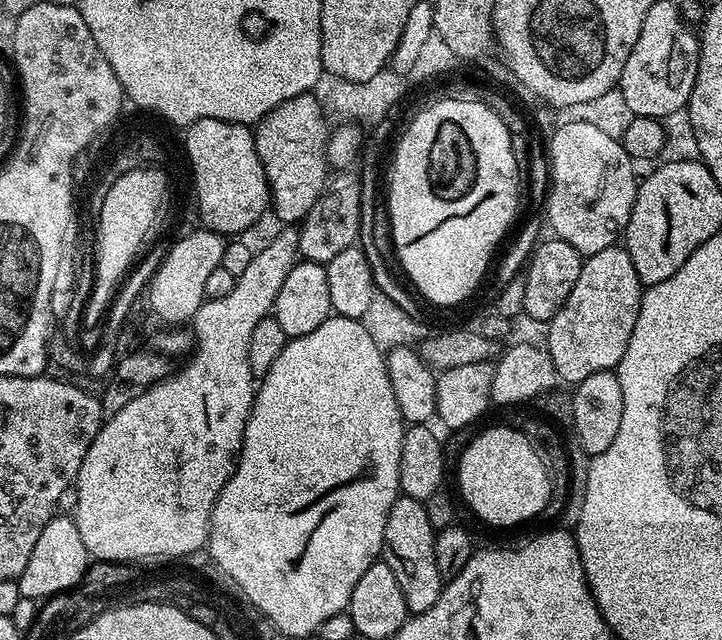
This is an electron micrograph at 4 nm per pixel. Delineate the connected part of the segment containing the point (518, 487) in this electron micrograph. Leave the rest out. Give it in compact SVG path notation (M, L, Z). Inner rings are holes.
M519 427L488 428L478 433L460 456L460 496L478 519L496 528L512 528L549 507L552 487L542 458Z

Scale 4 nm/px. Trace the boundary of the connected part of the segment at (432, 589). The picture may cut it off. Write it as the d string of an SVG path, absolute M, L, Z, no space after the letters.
M403 494L397 496L386 518L382 559L386 566L390 566L390 570L394 570L394 578L398 578L398 587L402 590L402 598L406 598L409 613L430 610L430 606L438 602L445 586L445 581L440 579L438 562L434 562L435 541L436 532L430 526L430 518L426 518L424 501Z

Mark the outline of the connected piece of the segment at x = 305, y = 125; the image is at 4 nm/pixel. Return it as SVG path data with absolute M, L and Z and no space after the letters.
M312 94L290 98L255 125L256 153L268 179L270 208L284 226L299 225L321 196L330 180L328 167L328 137L330 124L322 106Z

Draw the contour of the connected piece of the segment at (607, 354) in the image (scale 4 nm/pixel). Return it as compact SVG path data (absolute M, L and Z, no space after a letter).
M623 246L599 250L585 259L582 274L578 274L578 282L574 282L574 290L570 290L570 298L566 298L562 310L558 310L558 314L554 314L554 318L546 324L546 347L554 362L557 381L564 383L565 380L569 386L575 386L590 378L590 374L613 371L622 362L622 354L626 354L626 342L630 342L634 322L638 322L641 295L638 270L634 270L634 262L630 262L630 254Z

